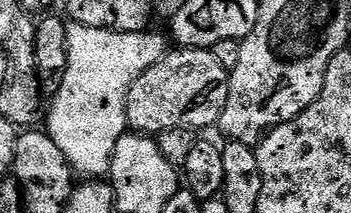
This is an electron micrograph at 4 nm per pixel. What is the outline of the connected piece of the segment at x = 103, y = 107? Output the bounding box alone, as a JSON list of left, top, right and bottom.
[44,22,168,180]

